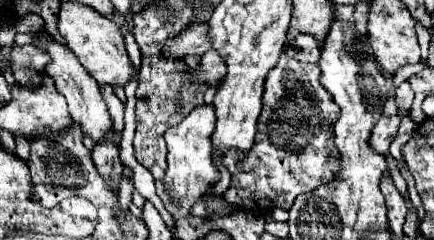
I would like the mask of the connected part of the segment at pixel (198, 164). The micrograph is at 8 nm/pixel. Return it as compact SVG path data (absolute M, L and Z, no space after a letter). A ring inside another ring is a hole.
M213 104L195 106L175 128L169 128L163 138L167 144L167 172L161 180L155 180L157 196L163 200L167 212L173 218L181 218L189 214L193 202L201 198L207 186L219 180L219 172L213 166L213 148L211 148L211 134L215 130L215 110Z

